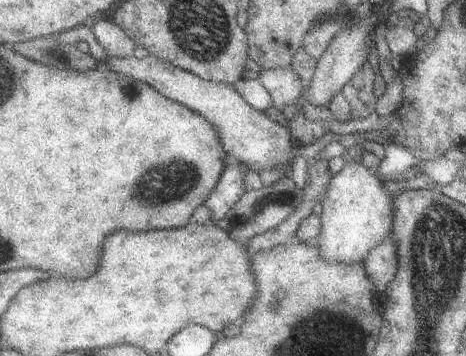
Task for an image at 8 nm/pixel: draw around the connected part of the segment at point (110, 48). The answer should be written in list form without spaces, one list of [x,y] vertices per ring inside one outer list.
[[[99,19],[91,21],[90,28],[98,43],[113,58],[130,58],[135,53],[135,41],[113,20]]]

